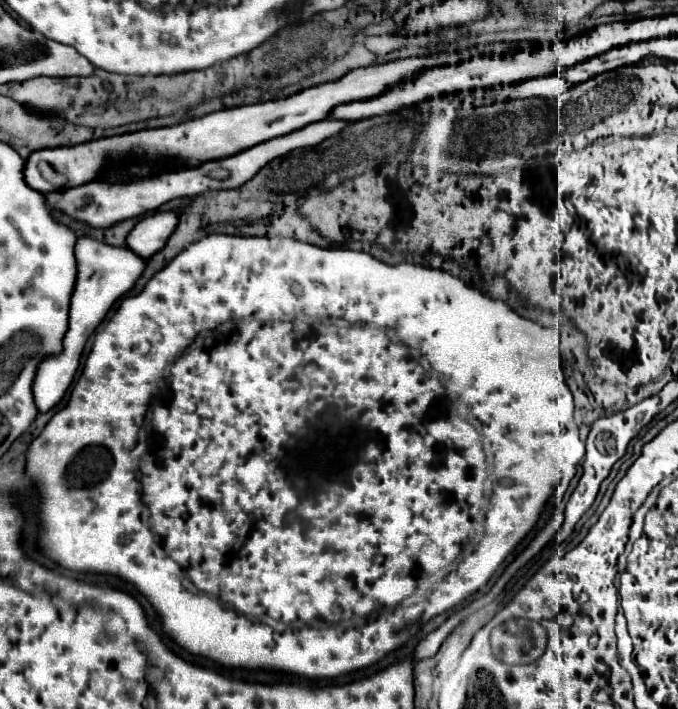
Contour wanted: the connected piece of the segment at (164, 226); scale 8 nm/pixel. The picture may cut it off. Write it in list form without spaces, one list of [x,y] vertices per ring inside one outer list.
[[[160,211],[144,217],[128,235],[126,245],[142,259],[158,253],[178,225],[178,211]]]

